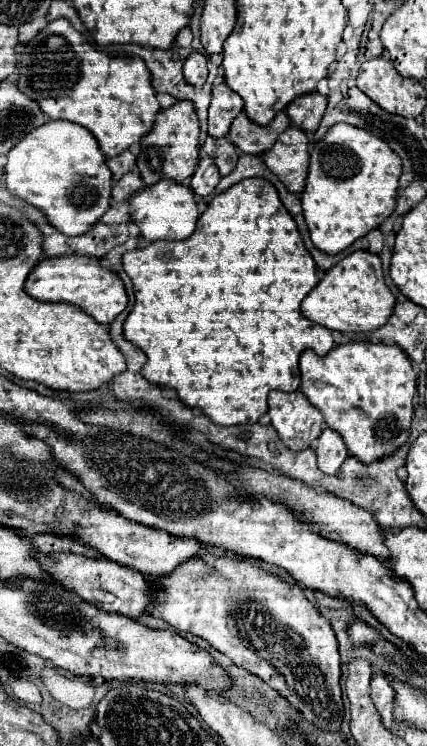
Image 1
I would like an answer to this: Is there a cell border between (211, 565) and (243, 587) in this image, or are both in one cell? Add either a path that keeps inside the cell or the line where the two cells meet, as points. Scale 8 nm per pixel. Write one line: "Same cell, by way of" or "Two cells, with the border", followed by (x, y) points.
Same cell, by way of (213, 572), (227, 583)

